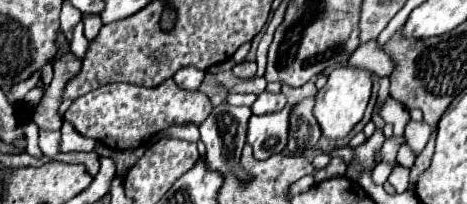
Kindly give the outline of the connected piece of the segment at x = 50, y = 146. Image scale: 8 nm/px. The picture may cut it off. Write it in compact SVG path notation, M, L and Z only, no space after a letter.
M39 129L39 149L43 155L57 155L59 153L59 131L49 131L49 129Z

